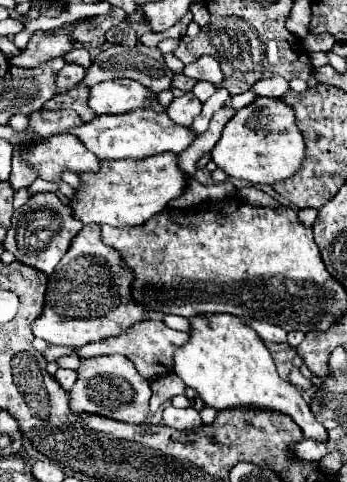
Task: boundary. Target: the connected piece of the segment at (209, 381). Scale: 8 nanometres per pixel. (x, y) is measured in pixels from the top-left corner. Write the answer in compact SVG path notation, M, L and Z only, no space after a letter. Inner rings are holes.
M227 313L191 317L191 339L173 353L173 371L183 383L199 393L207 407L217 411L249 405L249 407L273 407L295 419L305 439L327 441L327 429L315 419L309 405L289 381L281 379L273 357L261 337L239 317Z

